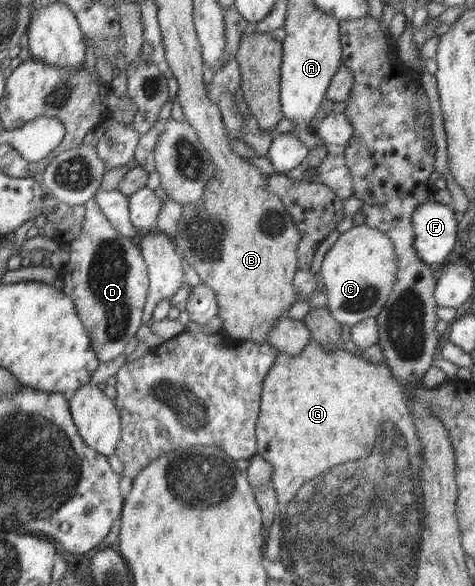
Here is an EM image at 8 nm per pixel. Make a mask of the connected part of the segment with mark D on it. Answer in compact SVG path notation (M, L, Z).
M94 198L83 206L84 225L70 243L70 260L66 263L66 271L73 276L62 276L64 284L61 290L74 302L91 347L99 363L105 365L124 353L126 343L143 324L142 311L147 300L149 275L138 243L112 227Z

